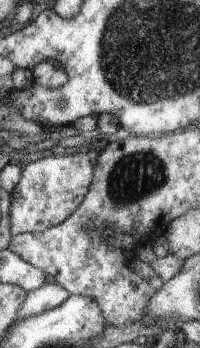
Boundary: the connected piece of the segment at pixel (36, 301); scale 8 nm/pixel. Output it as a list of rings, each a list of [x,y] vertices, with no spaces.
[[[57,282],[43,284],[40,288],[28,292],[23,305],[19,308],[16,321],[38,313],[43,313],[61,305],[70,293]]]

